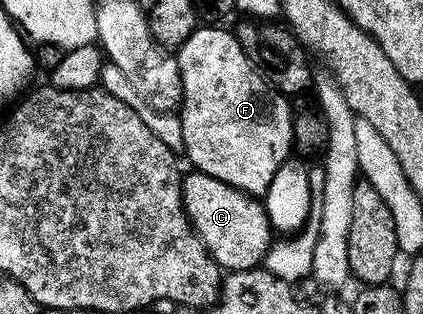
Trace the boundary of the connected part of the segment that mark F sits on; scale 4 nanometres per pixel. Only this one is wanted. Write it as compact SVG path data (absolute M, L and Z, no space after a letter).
M198 27L194 33L189 36L187 43L183 43L181 48L175 53L177 62L179 63L179 71L183 79L183 95L181 96L181 104L179 106L179 116L182 121L184 156L189 156L189 161L194 170L199 173L206 173L215 179L219 179L223 183L227 183L231 187L235 187L239 191L250 195L264 195L267 187L271 183L271 179L275 179L275 171L279 171L279 167L288 157L291 156L291 150L295 145L295 134L293 131L294 110L289 110L290 98L286 94L274 89L268 80L263 76L260 69L251 63L251 59L243 51L243 47L239 47L236 36L232 32L229 33L225 29L205 29Z

